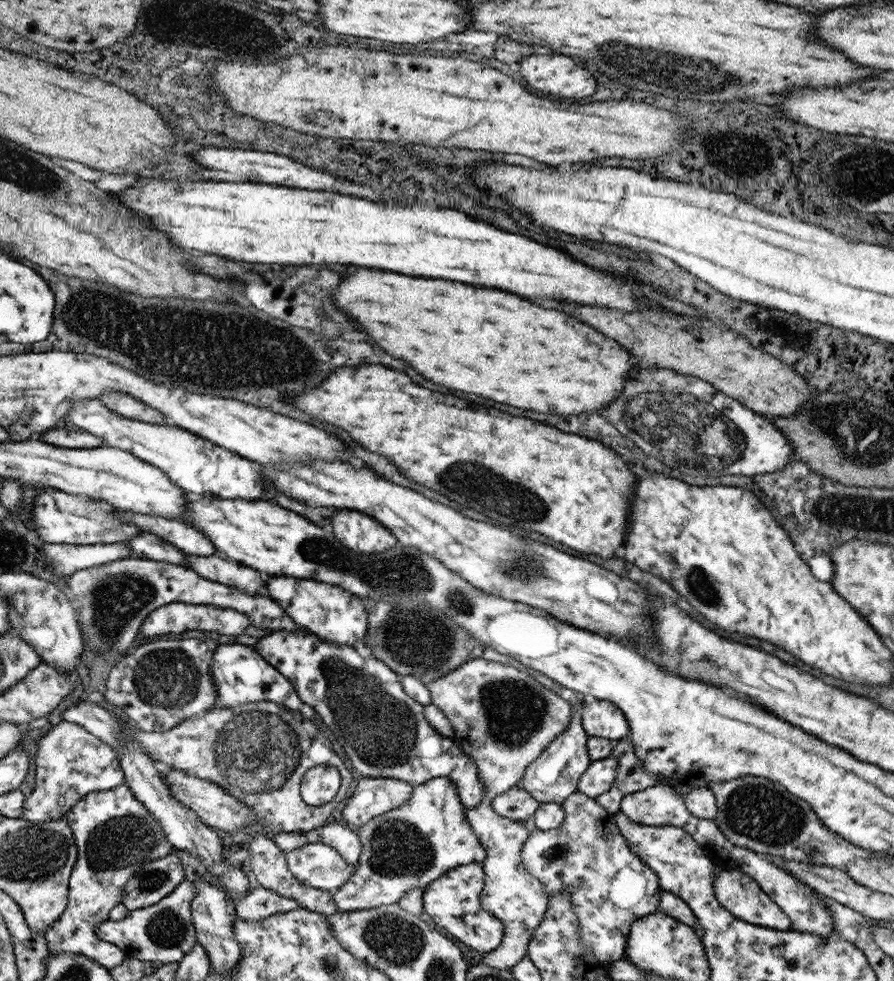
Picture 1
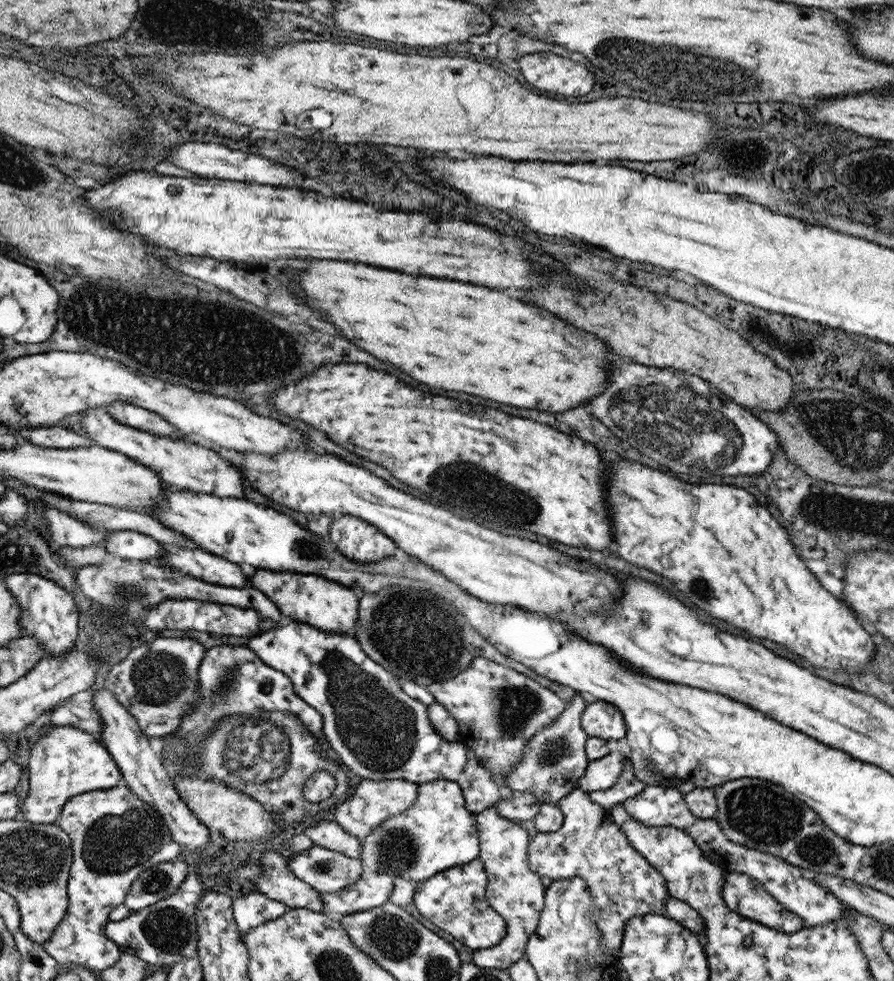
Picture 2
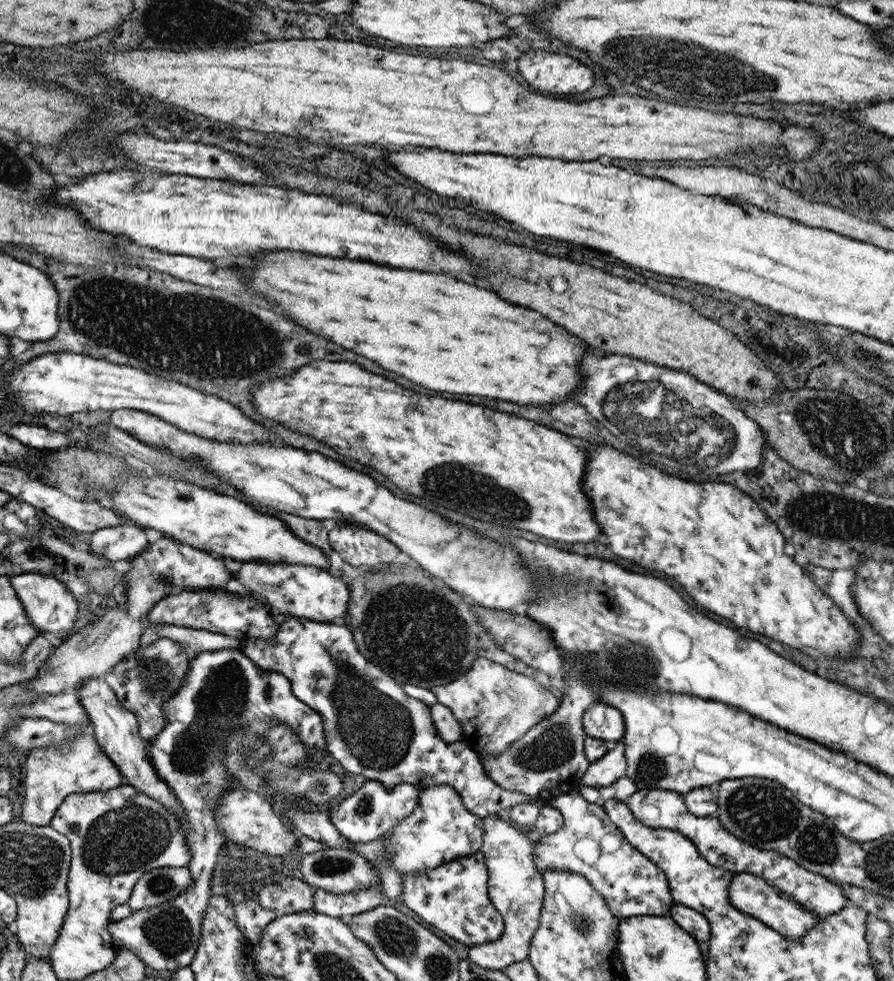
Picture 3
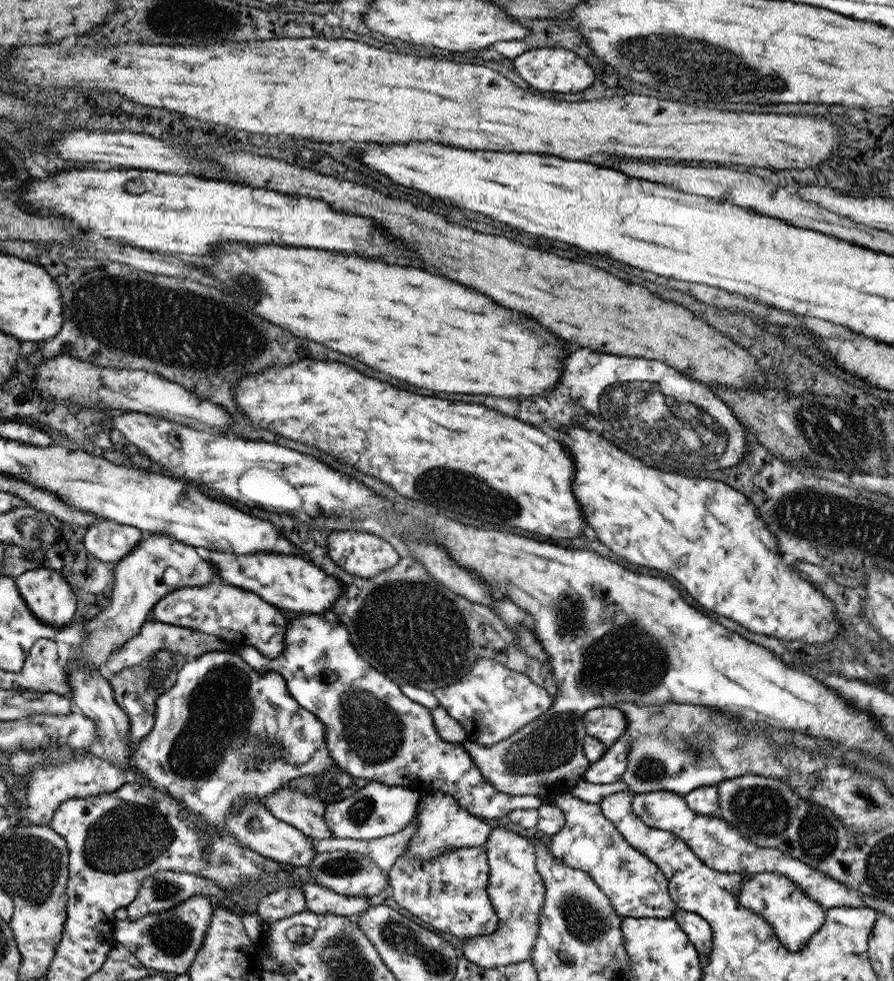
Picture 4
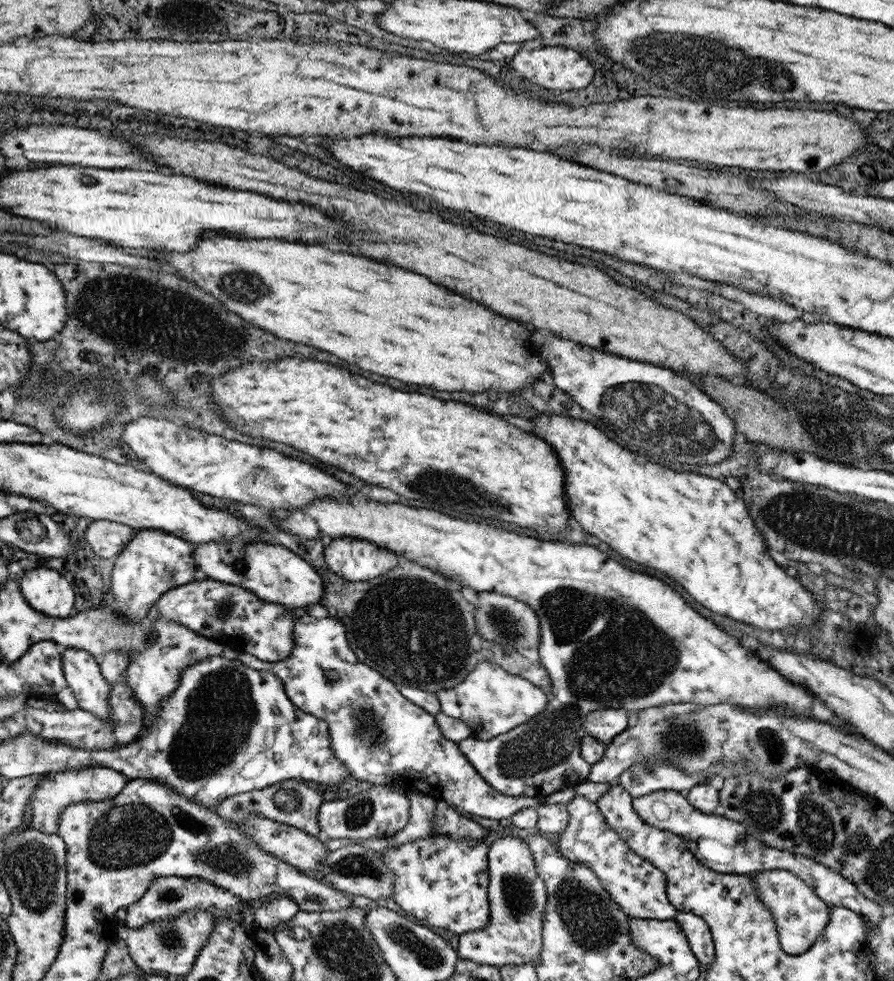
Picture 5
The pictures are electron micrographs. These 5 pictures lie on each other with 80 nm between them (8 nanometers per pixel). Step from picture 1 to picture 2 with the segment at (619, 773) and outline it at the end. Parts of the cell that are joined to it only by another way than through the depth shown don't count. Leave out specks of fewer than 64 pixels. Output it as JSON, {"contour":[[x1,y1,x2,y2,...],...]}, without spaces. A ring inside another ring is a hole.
{"contour":[[624,756,624,758,624,767,622,768,621,774,612,784,611,788,587,794,589,800,595,801,596,804,603,809,611,810,613,806,621,805,624,800,635,796,646,787,646,784,643,781,637,780,637,778,633,776,628,758,626,758,626,756]]}

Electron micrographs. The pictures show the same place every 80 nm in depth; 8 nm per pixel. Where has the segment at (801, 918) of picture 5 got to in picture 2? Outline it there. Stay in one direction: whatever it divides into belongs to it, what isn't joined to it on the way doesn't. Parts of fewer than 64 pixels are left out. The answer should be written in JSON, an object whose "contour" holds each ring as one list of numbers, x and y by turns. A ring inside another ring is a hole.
{"contour":[[727,873,721,898,732,911,785,935,804,927,801,918,783,909,763,887,746,875]]}

